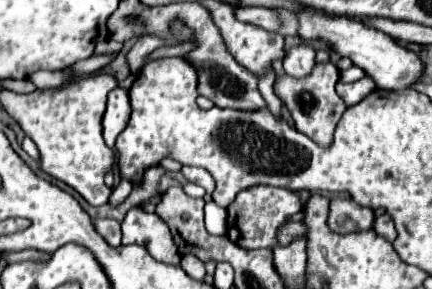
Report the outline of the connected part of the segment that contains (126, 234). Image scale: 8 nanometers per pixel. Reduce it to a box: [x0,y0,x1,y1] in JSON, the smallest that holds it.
[122,205,180,263]

